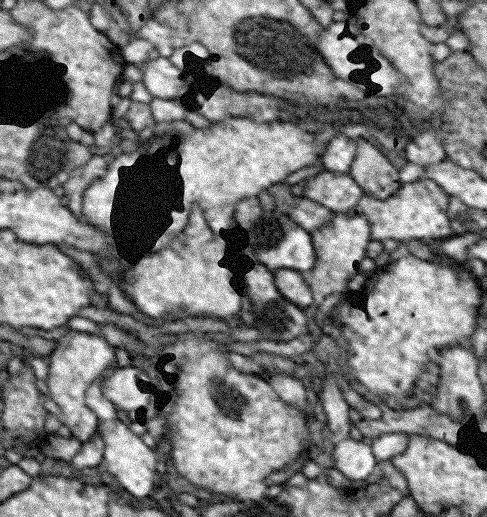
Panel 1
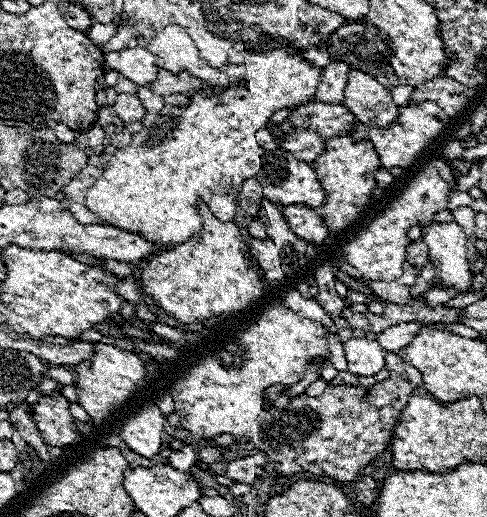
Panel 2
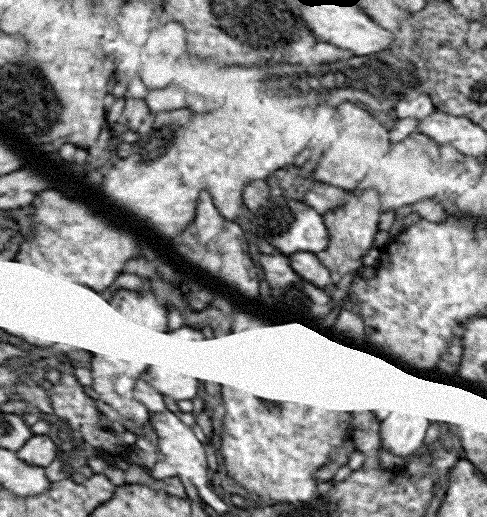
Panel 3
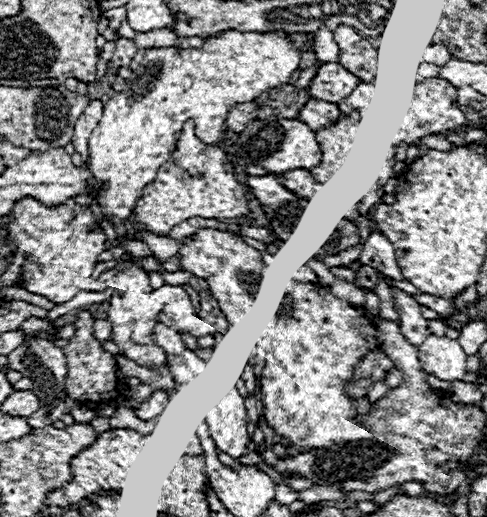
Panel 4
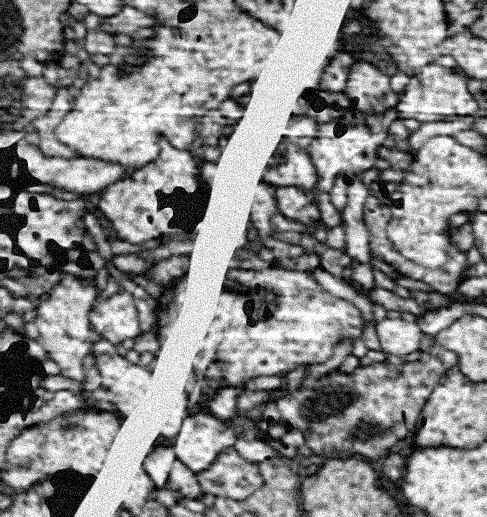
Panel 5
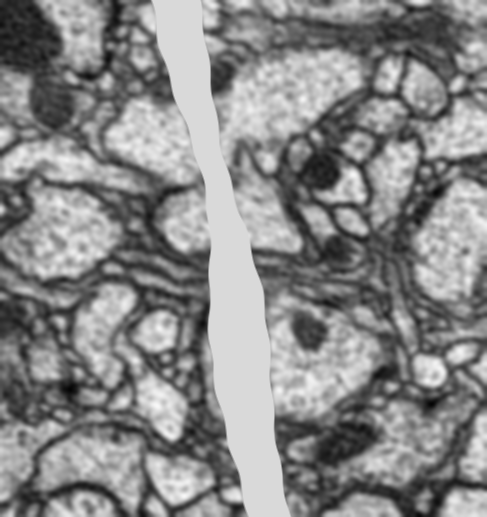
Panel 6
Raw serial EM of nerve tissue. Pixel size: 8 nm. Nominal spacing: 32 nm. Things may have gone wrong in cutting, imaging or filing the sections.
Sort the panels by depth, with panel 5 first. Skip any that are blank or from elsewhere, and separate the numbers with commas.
5, 2, 6, 1, 3, 4

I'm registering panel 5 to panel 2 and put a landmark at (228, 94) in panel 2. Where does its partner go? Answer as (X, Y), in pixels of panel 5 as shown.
(196, 30)

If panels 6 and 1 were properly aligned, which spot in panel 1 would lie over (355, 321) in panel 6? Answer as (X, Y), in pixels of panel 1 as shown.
(283, 398)

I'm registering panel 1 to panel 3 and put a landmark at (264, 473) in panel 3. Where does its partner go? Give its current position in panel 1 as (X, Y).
(217, 471)

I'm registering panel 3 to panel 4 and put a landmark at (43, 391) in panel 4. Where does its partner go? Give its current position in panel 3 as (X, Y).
(60, 437)

